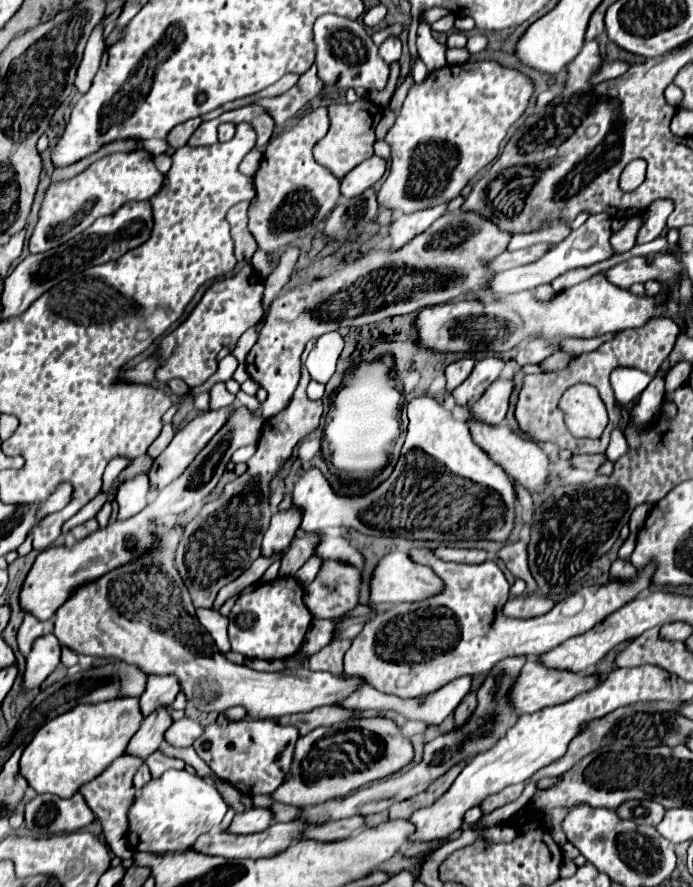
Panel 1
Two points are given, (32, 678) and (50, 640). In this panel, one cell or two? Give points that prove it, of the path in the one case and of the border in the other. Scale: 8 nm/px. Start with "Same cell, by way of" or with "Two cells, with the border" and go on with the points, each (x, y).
Same cell, by way of (31, 671)

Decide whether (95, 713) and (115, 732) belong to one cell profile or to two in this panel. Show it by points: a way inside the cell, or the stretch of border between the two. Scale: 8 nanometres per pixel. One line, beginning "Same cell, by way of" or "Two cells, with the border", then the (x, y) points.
Same cell, by way of (113, 722)

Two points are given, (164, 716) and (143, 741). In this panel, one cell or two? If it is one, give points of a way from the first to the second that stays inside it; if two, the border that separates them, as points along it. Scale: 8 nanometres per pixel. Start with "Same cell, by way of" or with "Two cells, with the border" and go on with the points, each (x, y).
Same cell, by way of (155, 728)

